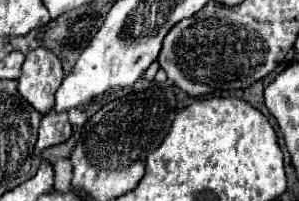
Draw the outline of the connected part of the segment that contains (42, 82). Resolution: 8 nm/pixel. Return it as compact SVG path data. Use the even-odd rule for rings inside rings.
M34 49L26 55L22 75L18 79L18 93L42 115L54 107L54 93L64 79L60 59L48 49Z

